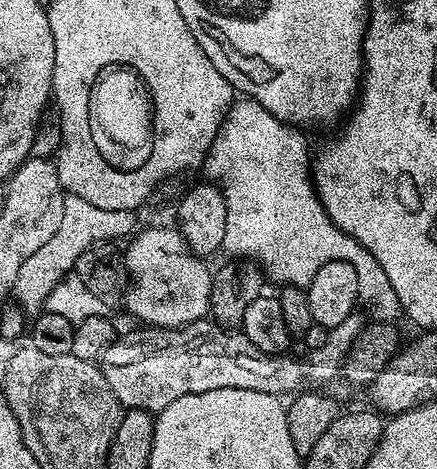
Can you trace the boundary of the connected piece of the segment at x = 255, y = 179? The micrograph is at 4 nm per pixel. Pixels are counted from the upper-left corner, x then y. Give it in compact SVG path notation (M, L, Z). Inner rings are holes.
M241 97L229 107L229 112L225 114L219 133L215 133L215 141L205 155L203 164L204 178L221 182L220 189L229 214L230 232L227 236L227 251L233 254L230 256L258 264L266 280L274 279L277 285L287 287L308 288L315 273L319 273L323 265L331 261L347 261L357 270L358 302L362 306L369 305L368 309L365 309L366 314L376 323L398 326L406 318L394 286L391 285L387 273L379 265L379 261L375 260L374 255L359 245L354 238L339 230L321 208L317 189L313 186L311 151L309 155L309 147L305 144L304 137L297 131L300 130L294 124L285 123L279 117L267 113L267 109L263 109L263 105L259 105L259 101L254 99ZM244 215L249 215L249 231L237 231L241 227L241 218Z

